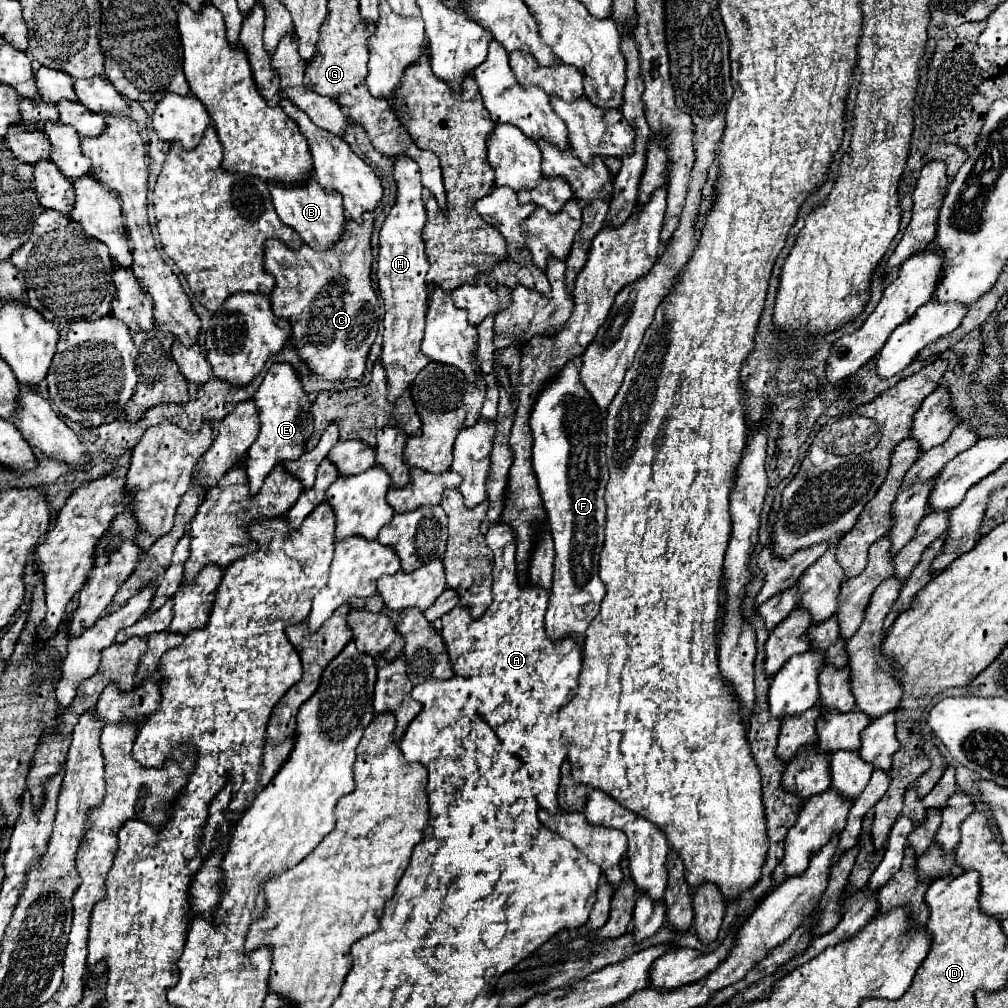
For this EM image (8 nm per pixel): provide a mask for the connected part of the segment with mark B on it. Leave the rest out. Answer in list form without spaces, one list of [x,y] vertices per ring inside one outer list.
[[[308,179],[302,185],[294,185],[294,187],[284,187],[280,183],[268,183],[268,187],[270,187],[270,193],[272,193],[272,203],[276,207],[278,217],[288,227],[292,227],[296,233],[300,233],[302,241],[308,247],[312,247],[316,251],[324,251],[326,247],[334,247],[334,243],[338,243],[342,239],[346,213],[344,213],[340,195],[334,195],[334,193],[328,195],[312,179]]]

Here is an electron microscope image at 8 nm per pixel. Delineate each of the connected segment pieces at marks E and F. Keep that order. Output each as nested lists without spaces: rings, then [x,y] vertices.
[[[288,363],[272,365],[260,389],[254,395],[254,403],[258,407],[260,433],[246,457],[246,475],[248,475],[250,495],[256,495],[260,491],[264,479],[270,475],[270,471],[276,465],[298,459],[304,453],[306,441],[314,431],[314,419],[310,413],[310,407],[312,407],[310,397],[304,393],[294,367]]]
[[[574,357],[556,379],[552,379],[536,397],[532,417],[530,417],[530,429],[534,435],[534,449],[532,449],[532,467],[538,479],[540,495],[544,509],[548,513],[548,527],[556,545],[556,559],[554,559],[554,585],[550,593],[550,605],[546,613],[546,631],[550,639],[558,641],[562,637],[572,637],[578,641],[578,645],[584,645],[586,629],[590,621],[600,611],[600,601],[604,599],[606,587],[602,579],[598,577],[598,555],[604,545],[604,517],[606,517],[606,505],[604,505],[604,487],[608,483],[608,465],[606,465],[606,421],[592,401],[590,393],[580,383],[578,371],[580,371],[582,359]]]

